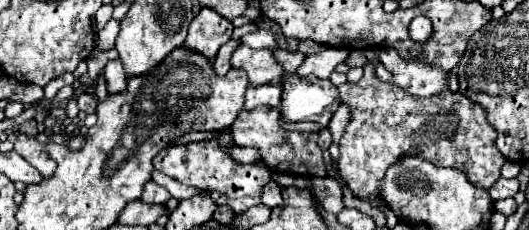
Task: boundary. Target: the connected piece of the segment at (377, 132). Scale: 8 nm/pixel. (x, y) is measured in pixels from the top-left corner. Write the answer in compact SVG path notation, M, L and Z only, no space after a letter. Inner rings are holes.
M370 62L362 68L364 76L360 82L338 86L340 100L352 110L352 120L340 140L338 172L358 198L382 202L378 198L378 182L386 166L400 160L402 154L416 154L436 166L466 170L470 180L486 190L500 178L500 168L506 160L498 154L494 146L496 130L486 122L486 112L478 104L450 90L436 94L436 98L410 98L398 86L380 82Z

